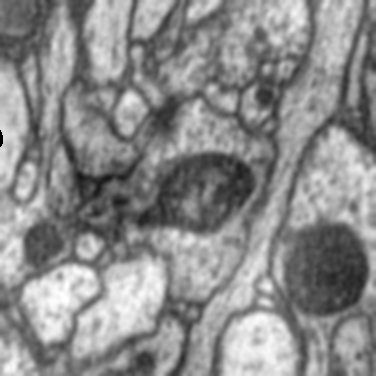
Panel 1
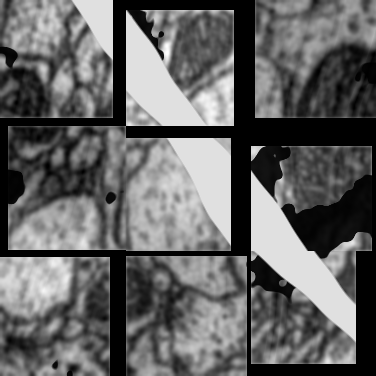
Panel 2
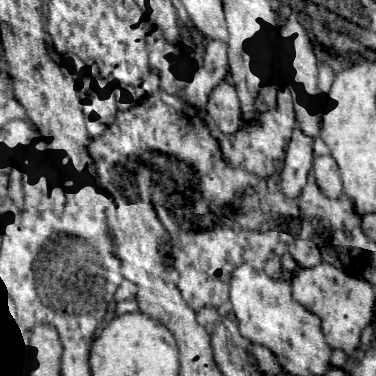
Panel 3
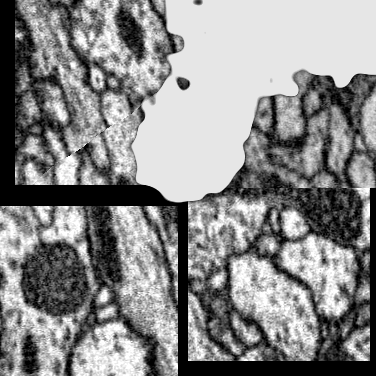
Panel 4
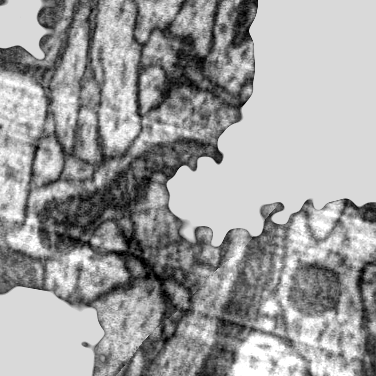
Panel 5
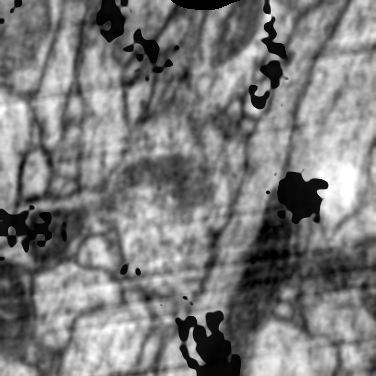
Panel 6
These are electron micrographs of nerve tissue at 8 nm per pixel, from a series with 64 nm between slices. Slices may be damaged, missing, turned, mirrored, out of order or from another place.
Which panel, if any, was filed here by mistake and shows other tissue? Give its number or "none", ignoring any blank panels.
2

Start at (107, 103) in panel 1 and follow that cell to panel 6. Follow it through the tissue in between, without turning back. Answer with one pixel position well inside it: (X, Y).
(72, 116)

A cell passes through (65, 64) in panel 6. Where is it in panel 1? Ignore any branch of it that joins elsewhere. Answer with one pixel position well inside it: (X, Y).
(64, 188)

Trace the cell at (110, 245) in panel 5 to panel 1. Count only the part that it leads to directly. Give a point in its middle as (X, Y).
(88, 245)

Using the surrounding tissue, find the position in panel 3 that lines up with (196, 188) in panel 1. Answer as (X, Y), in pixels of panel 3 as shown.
(159, 185)

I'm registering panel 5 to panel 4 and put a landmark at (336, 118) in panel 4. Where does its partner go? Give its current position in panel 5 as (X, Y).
(71, 106)

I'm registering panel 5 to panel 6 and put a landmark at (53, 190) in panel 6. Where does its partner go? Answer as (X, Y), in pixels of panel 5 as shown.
(67, 175)

